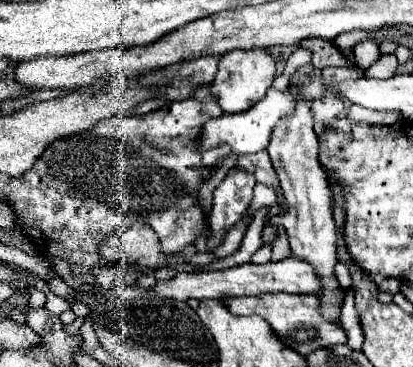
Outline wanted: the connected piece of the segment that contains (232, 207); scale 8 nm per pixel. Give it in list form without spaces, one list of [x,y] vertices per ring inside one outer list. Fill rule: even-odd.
[[[231,168],[223,182],[213,192],[213,210],[209,216],[211,232],[213,236],[207,240],[209,250],[213,250],[217,244],[221,244],[225,232],[239,222],[247,206],[251,204],[253,188],[255,188],[255,176],[249,174],[243,168]]]

